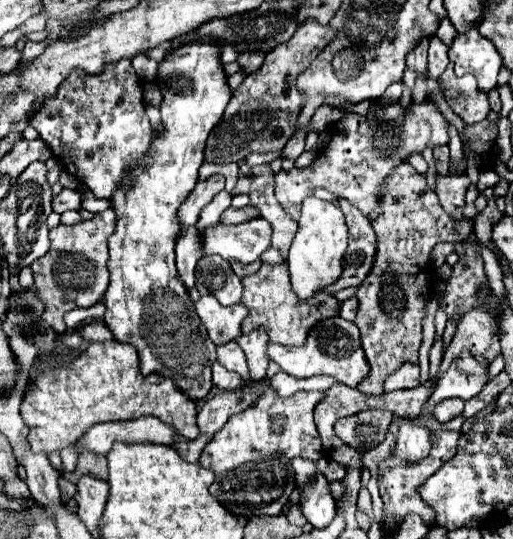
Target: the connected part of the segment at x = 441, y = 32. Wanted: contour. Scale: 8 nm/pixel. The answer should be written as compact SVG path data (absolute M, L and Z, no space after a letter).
M446 17L446 19L440 23L440 27L438 27L438 31L436 31L436 37L438 37L444 45L450 47L450 43L454 41L454 35L458 35L458 33L456 33L454 25L448 23L448 17Z

